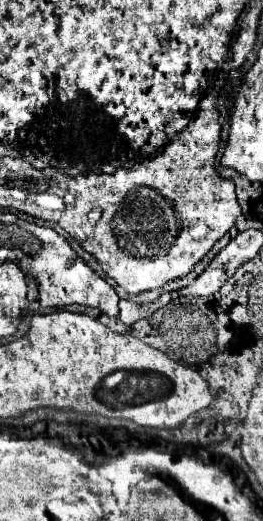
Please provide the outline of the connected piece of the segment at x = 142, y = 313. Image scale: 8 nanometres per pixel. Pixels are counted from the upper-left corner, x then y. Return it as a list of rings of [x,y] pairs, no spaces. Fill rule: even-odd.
[[[119,301],[119,319],[125,325],[133,325],[139,319],[147,319],[153,311],[159,309],[159,303],[133,303],[133,301]]]

